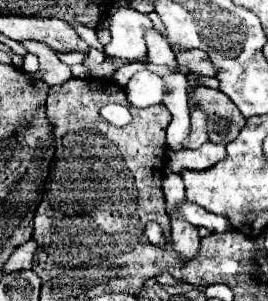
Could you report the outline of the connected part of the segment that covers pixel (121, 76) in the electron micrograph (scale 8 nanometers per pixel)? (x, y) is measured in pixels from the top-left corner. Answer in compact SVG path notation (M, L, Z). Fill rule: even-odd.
M127 63L113 74L113 80L118 85L121 85L121 87L125 87L129 79L137 73L137 71L141 71L141 69L145 69L145 67L147 67L145 63Z

